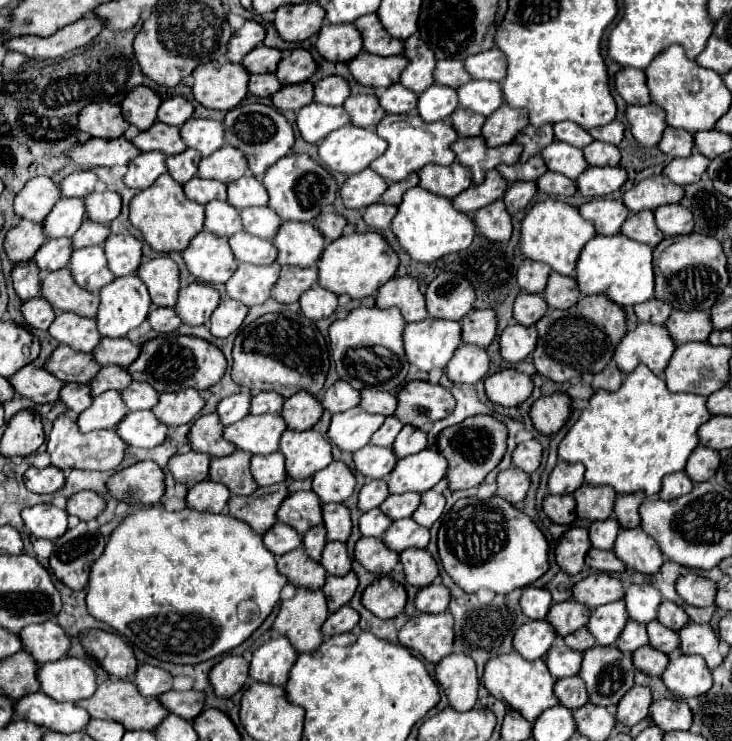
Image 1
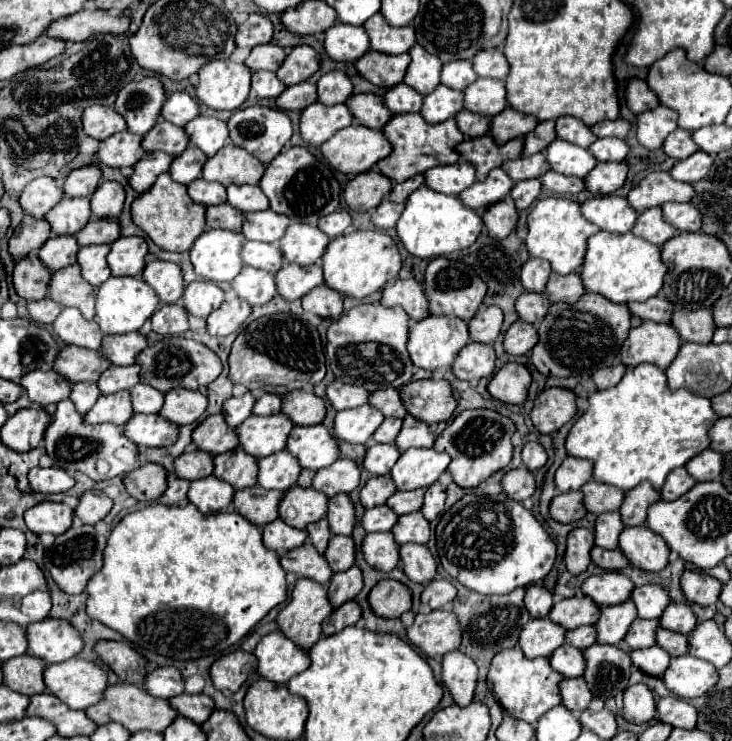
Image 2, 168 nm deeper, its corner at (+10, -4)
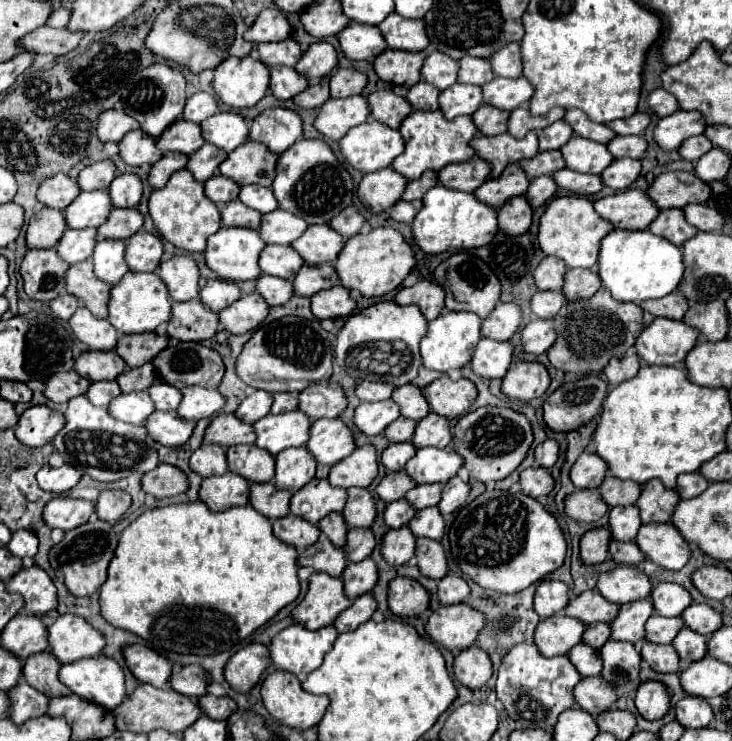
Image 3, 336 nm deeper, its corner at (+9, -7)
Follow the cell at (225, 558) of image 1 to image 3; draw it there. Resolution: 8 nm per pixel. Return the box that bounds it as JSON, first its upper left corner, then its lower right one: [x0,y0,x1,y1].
[99,500,301,654]

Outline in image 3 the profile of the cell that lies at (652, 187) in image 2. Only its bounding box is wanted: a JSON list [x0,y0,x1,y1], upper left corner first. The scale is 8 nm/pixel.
[647,170,711,208]

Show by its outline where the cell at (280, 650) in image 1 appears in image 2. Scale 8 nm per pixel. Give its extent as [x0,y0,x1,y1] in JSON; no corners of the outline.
[254,631,310,685]

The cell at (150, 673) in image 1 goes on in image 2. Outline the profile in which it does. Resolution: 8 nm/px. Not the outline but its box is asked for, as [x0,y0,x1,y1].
[144,667,184,699]

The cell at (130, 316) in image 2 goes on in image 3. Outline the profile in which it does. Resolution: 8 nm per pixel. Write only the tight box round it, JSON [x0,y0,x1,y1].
[107,272,173,334]

